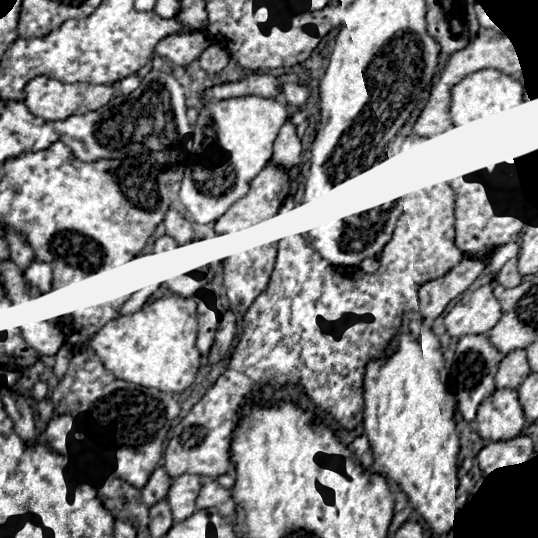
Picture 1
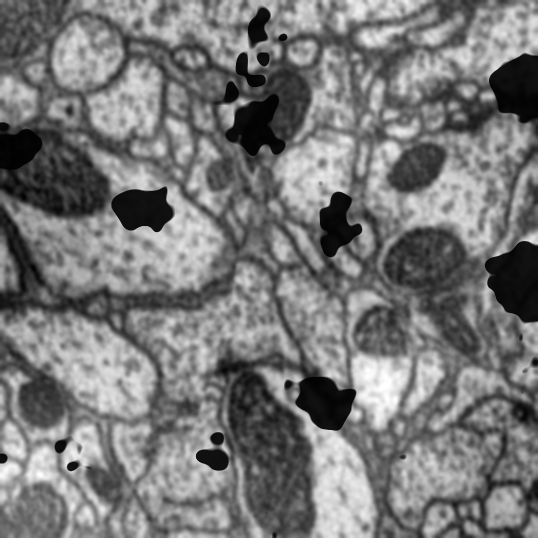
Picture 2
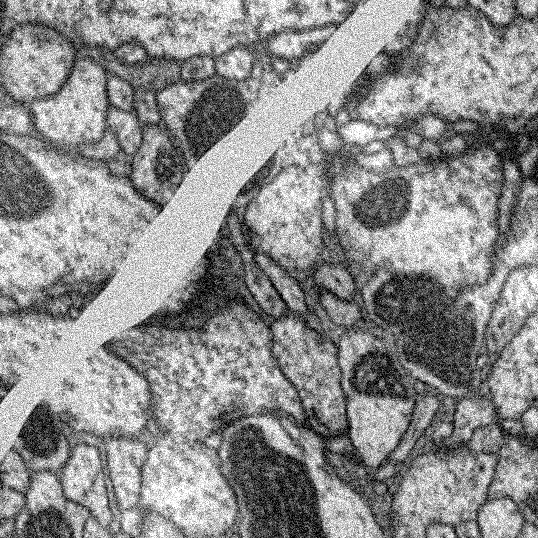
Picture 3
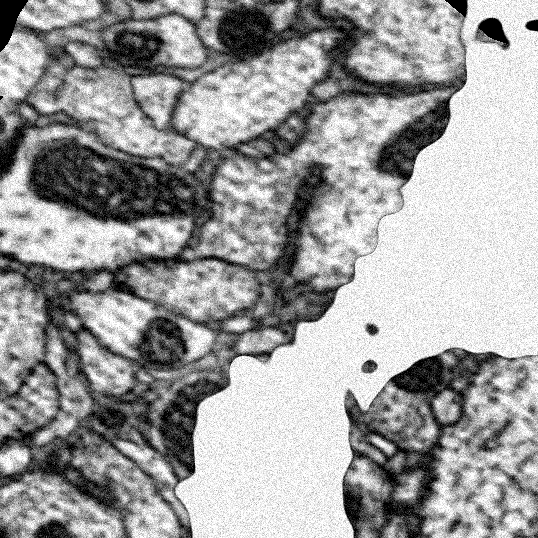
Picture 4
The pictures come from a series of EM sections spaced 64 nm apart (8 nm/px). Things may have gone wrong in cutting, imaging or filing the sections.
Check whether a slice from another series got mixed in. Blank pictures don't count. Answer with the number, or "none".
none

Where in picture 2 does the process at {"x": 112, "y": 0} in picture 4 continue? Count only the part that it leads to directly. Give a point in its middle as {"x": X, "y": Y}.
{"x": 86, "y": 518}

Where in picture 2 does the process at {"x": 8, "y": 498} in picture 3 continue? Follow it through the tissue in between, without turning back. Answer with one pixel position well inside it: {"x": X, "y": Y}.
{"x": 5, "y": 472}

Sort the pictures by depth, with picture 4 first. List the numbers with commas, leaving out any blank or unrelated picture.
4, 2, 3, 1

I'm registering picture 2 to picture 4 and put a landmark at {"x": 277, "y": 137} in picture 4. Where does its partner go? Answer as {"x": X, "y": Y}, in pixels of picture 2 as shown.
{"x": 121, "y": 323}

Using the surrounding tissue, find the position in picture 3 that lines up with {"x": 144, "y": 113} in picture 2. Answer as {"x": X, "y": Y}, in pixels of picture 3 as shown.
{"x": 90, "y": 112}

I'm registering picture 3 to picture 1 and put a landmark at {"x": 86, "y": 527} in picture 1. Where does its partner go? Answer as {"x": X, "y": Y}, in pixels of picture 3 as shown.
{"x": 157, "y": 28}

